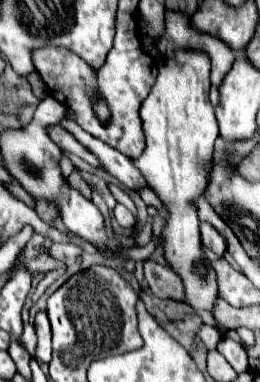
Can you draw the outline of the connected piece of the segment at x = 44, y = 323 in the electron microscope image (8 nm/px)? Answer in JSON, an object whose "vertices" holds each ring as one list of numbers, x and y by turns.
{"vertices":[[39,312,35,316,35,332,37,332,37,360,51,360,51,326,47,320,47,312]]}

